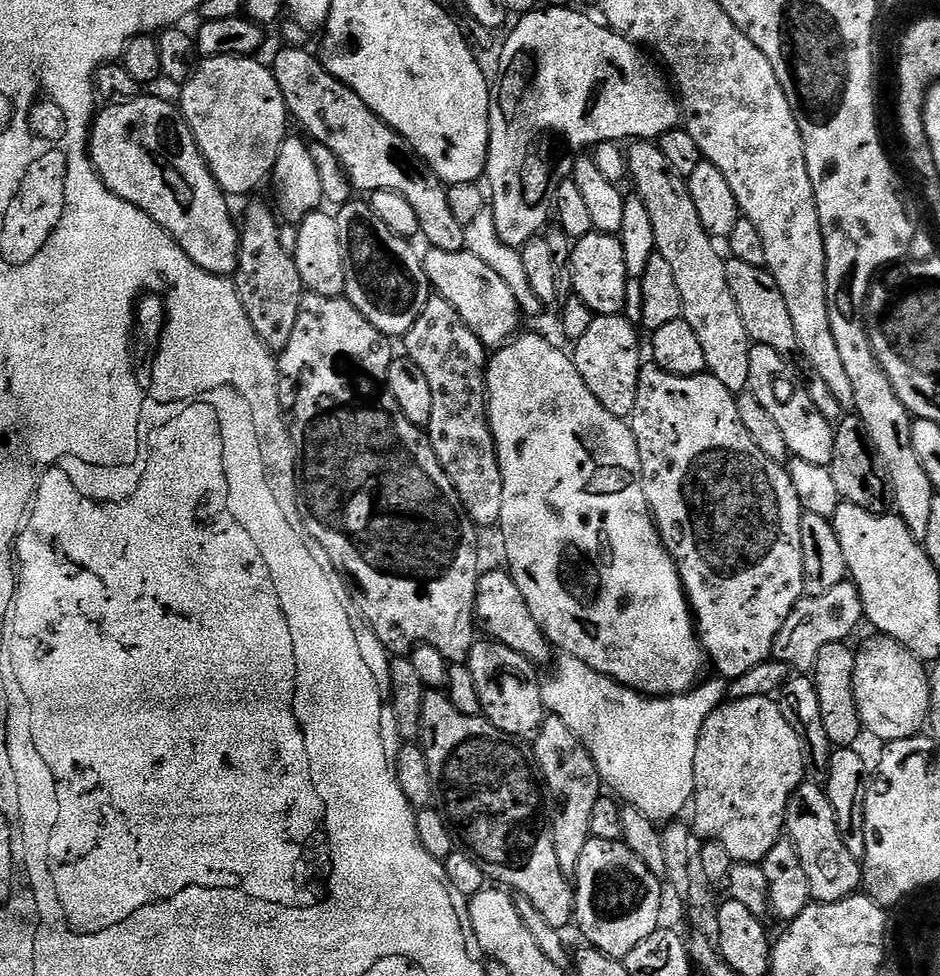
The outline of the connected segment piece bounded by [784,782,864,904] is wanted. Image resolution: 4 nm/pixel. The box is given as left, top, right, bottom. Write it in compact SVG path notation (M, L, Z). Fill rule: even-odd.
M805 782L796 787L788 803L784 823L787 839L794 842L798 858L802 858L802 870L806 870L806 882L810 882L810 894L815 903L842 902L861 891L864 883L861 861L846 850L846 842L842 842L842 834L838 830L834 806L830 806L828 793L819 783Z

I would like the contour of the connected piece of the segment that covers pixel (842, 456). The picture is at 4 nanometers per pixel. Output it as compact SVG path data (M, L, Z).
M848 414L835 425L834 431L836 437L830 467L841 501L862 506L862 510L872 512L875 516L885 515L892 504L892 487L888 484L888 471L880 461L878 450L874 450L874 442L870 442L866 422L862 422L860 416Z

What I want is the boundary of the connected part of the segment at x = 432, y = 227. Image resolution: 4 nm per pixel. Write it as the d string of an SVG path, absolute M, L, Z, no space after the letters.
M284 46L284 49L270 60L272 73L282 90L282 98L286 102L291 119L295 123L297 120L312 135L311 139L315 143L325 144L330 146L330 150L334 150L334 158L338 158L338 162L348 171L348 181L357 193L371 194L378 190L394 190L402 194L406 202L414 206L414 214L418 214L423 239L428 239L432 248L447 252L465 251L464 226L459 224L450 210L450 204L447 202L448 188L444 181L438 178L438 174L434 174L432 167L416 155L387 122L378 118L378 114L374 114L374 110L370 110L370 106L366 106L366 102L362 102L362 98L354 94L352 88L331 76L324 69L323 63L317 57L315 60L306 49L304 46Z

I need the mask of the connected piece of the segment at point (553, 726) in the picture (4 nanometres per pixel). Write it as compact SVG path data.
M549 715L536 732L534 741L536 767L542 773L542 784L550 797L554 855L558 857L558 866L562 866L562 874L572 878L576 875L578 858L582 850L586 850L586 842L592 839L590 817L594 811L594 802L598 802L602 794L602 781L594 766L594 758L590 758L578 734L574 734L574 730L570 730L562 718Z

